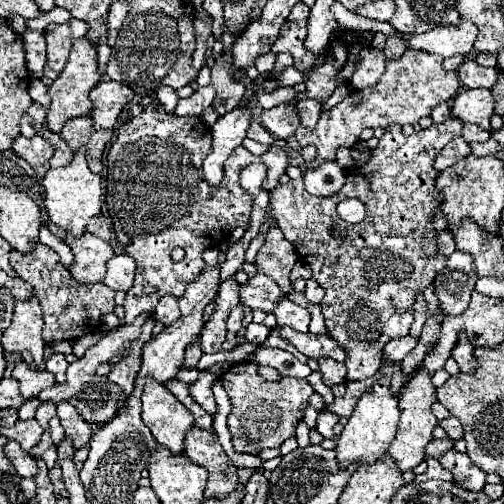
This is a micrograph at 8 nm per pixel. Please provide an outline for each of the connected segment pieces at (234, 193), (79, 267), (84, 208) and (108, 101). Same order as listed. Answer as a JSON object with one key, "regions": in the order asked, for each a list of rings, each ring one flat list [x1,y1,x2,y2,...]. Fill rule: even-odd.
{"regions":[[[146,107,138,117,132,117,126,121,118,131,116,137,108,149,106,155,106,207,114,223,114,233,118,241,122,243,124,251,136,259,136,279,130,291,126,293,124,309,126,309,126,323,134,323,134,319,142,313,154,311,158,301,164,295,180,297,186,291,186,283,190,279,196,279,198,273,206,267,202,253,208,247,216,247,216,241,222,243,228,239,230,231,236,227,248,225,250,209,252,209,252,195,244,191,238,183,240,171,254,163,262,161,268,167,268,175,264,179,264,189,270,191,278,185,280,175,288,167,288,155,282,149,282,145,270,147,264,155,252,155,242,145,234,149,230,158,224,163,224,179,220,187,210,187,202,175,202,159,210,153,210,129,200,117,170,117,164,111,156,111,154,107],[176,247,182,247,186,251,186,257,182,261,172,259,172,251]],[[86,233,82,239,70,239,68,235,66,243,74,253,72,277,84,285,98,283,106,273,106,261,114,257,110,243,92,233]],[[78,151,70,165,60,167,60,169,50,169,44,177,44,187,46,187,46,211,50,215,50,221,56,227,64,229,66,233,74,237,82,237,86,233,86,223,92,217,96,217,102,209,100,175,88,169,84,151]],[[100,81,98,87,90,91,92,111,90,117,94,121,94,129,114,129,116,119,124,105,132,101,134,91,118,81]]]}

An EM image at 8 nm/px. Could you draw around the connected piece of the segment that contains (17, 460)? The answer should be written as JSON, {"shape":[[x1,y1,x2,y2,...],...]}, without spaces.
{"shape":[[8,441,8,445,4,447,4,451,6,451,6,455,10,457,10,461,14,463,14,467,16,467,16,473,18,473,20,477,34,479,34,477,38,475,38,465,36,465,34,457,32,457,30,453,22,451,22,449,18,447,18,443,14,443,14,441]]}

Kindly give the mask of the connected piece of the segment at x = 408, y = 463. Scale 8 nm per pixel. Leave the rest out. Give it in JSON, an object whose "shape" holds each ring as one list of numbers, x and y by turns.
{"shape":[[418,371,410,383,404,385,400,397,398,397,398,407,400,407,400,427,396,431,396,437,388,449,388,455,396,461,400,471,414,469,422,459,424,459,424,447,432,441,432,429,438,425,438,419,432,415,430,405,436,401,436,389,430,381,430,375,426,371]]}

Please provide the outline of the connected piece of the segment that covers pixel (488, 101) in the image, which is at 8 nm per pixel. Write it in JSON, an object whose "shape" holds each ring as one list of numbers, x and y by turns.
{"shape":[[464,89,456,95,452,115,490,131,490,117,494,111,494,99,488,89]]}

